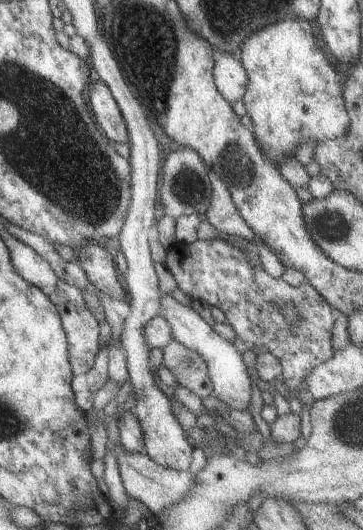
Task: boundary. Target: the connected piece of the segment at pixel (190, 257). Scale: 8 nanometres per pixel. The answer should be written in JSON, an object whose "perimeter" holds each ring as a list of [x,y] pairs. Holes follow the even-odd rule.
{"perimeter":[[[216,239],[177,242],[166,250],[163,264],[172,273],[179,289],[192,300],[200,299],[222,310],[226,323],[236,333],[230,343],[235,344],[241,354],[250,350],[256,355],[268,352],[278,358],[288,390],[295,393],[306,389],[307,373],[328,362],[335,354],[331,335],[336,313],[310,282],[293,286],[282,278],[273,278],[262,265],[257,268],[251,264],[238,246]],[[286,304],[292,304],[297,309],[297,324],[283,314],[281,307]]]}

